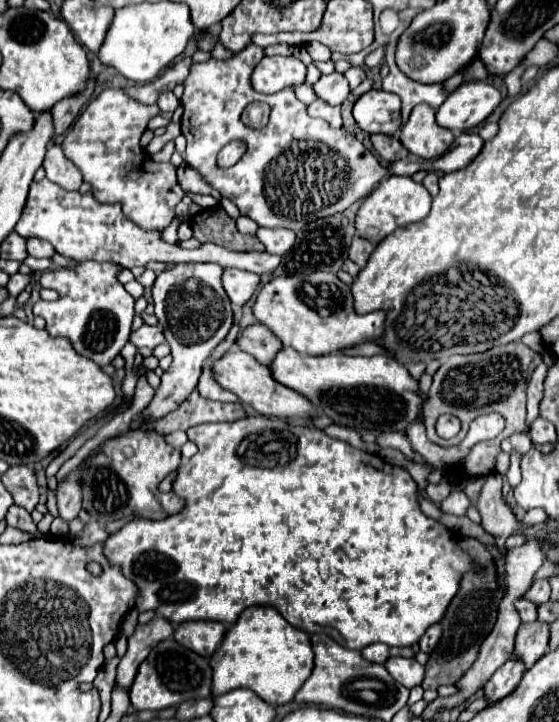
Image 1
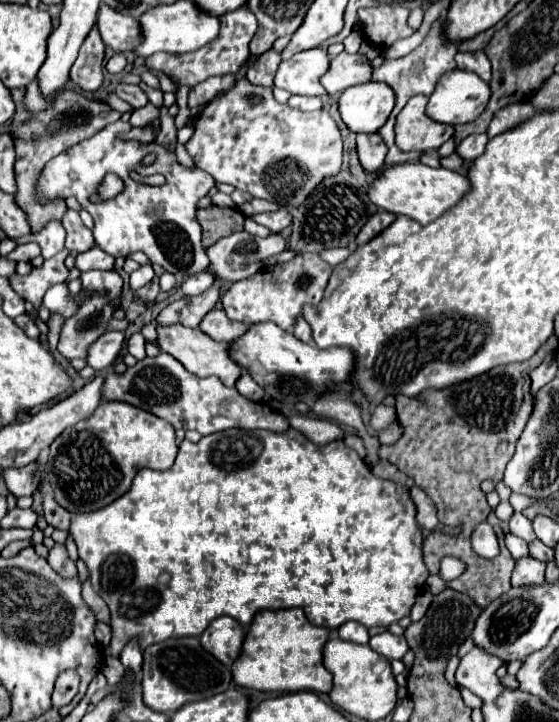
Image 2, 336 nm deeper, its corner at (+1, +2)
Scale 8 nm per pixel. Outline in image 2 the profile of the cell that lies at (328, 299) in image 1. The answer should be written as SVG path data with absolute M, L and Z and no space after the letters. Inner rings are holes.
M301 253L287 263L265 267L247 279L235 281L223 295L223 309L229 319L245 325L273 321L281 329L291 331L295 321L303 317L303 305L321 303L329 275L331 265L327 265L317 253Z

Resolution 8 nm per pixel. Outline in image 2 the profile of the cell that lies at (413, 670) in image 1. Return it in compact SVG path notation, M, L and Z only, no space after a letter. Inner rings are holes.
M381 633L381 635L371 637L369 645L371 645L373 651L377 651L383 657L387 657L389 661L403 659L403 655L409 651L407 641L403 637L395 637L391 633Z

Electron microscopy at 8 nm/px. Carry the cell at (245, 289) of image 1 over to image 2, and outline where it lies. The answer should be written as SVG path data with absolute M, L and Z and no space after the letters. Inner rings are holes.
M205 271L205 273L199 273L199 275L189 277L189 279L181 285L181 289L183 289L185 295L193 297L193 295L201 295L201 291L207 291L211 285L213 285L213 273Z

